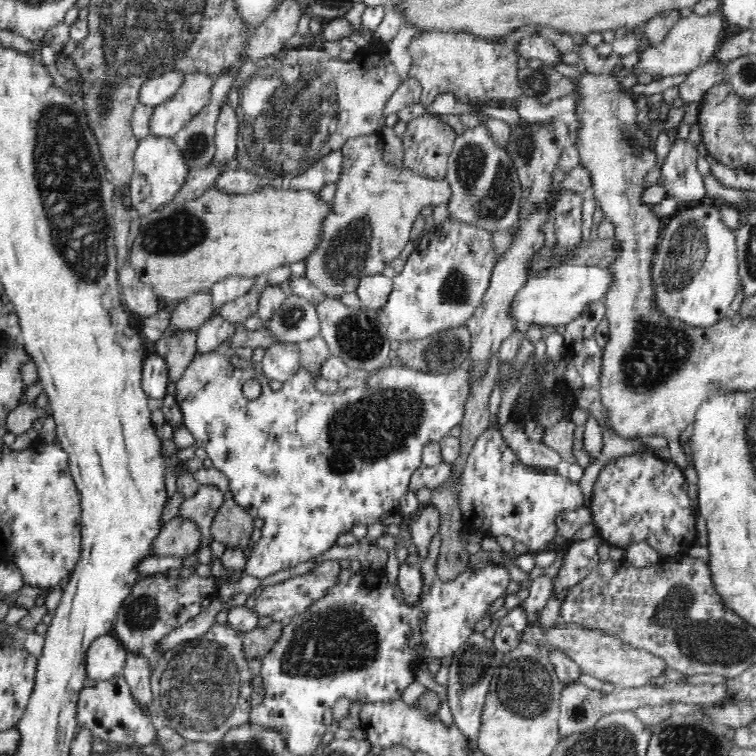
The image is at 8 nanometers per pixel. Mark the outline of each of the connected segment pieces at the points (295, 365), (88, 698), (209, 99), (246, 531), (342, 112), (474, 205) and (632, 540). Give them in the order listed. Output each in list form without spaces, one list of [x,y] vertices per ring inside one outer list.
[[[274,344],[265,350],[259,371],[268,382],[284,384],[301,368],[298,348],[295,344]]]
[[[121,675],[105,681],[86,677],[78,696],[75,721],[79,730],[87,730],[89,736],[98,742],[138,748],[152,744],[155,737],[156,727],[149,716],[132,701],[130,688]]]
[[[195,72],[183,75],[182,84],[168,102],[154,108],[152,134],[173,138],[212,104],[218,75]]]
[[[236,499],[228,500],[216,512],[209,532],[216,541],[244,549],[252,538],[254,519]]]
[[[374,43],[372,44],[372,48],[358,52],[350,61],[343,61],[340,58],[334,59],[324,50],[319,50],[319,48],[298,48],[298,51],[290,51],[289,53],[279,55],[271,65],[262,68],[256,76],[246,82],[240,90],[240,102],[238,107],[240,115],[238,168],[249,171],[262,178],[268,178],[268,180],[284,177],[281,187],[282,190],[322,191],[325,186],[338,182],[344,173],[344,156],[340,150],[343,145],[352,138],[364,135],[375,135],[376,130],[378,130],[378,119],[383,114],[386,101],[390,98],[392,91],[398,88],[401,81],[401,75],[398,74],[396,67],[390,64],[390,61],[387,59],[385,48]]]
[[[478,124],[457,135],[446,178],[453,191],[448,206],[452,219],[478,222],[487,230],[506,233],[517,222],[522,182],[507,146],[491,140],[494,136],[490,134],[486,124]]]
[[[644,451],[611,458],[592,486],[591,514],[598,534],[610,546],[623,547],[648,542],[662,556],[687,554],[697,543],[698,510],[690,505],[683,470]]]

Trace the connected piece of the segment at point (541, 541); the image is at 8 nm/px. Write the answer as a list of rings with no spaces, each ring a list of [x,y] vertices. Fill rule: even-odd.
[[[489,428],[480,436],[461,465],[454,461],[442,461],[434,466],[423,464],[414,474],[410,488],[414,493],[427,490],[434,495],[448,492],[450,484],[455,490],[455,503],[464,527],[470,525],[476,531],[496,538],[510,536],[537,553],[556,542],[558,516],[566,510],[583,506],[583,495],[578,485],[556,473],[542,474],[526,466],[508,441],[503,440],[499,428]]]

